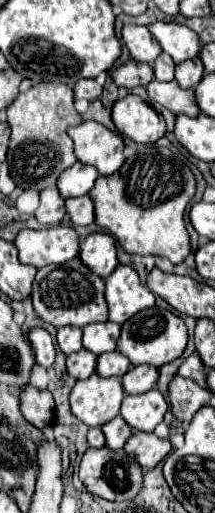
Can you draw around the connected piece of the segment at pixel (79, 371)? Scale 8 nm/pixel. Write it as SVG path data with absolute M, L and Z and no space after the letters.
M86 349L70 353L66 359L66 369L74 379L88 379L96 371L96 355Z

